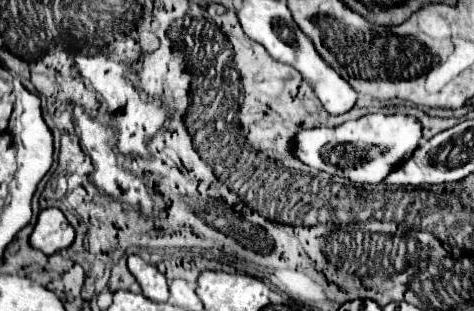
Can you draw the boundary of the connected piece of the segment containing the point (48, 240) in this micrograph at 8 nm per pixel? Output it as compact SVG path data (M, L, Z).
M49 207L39 213L39 219L29 237L29 243L33 249L39 249L45 255L51 255L57 249L67 249L73 243L73 237L75 237L75 231L65 219L65 215L59 209Z

